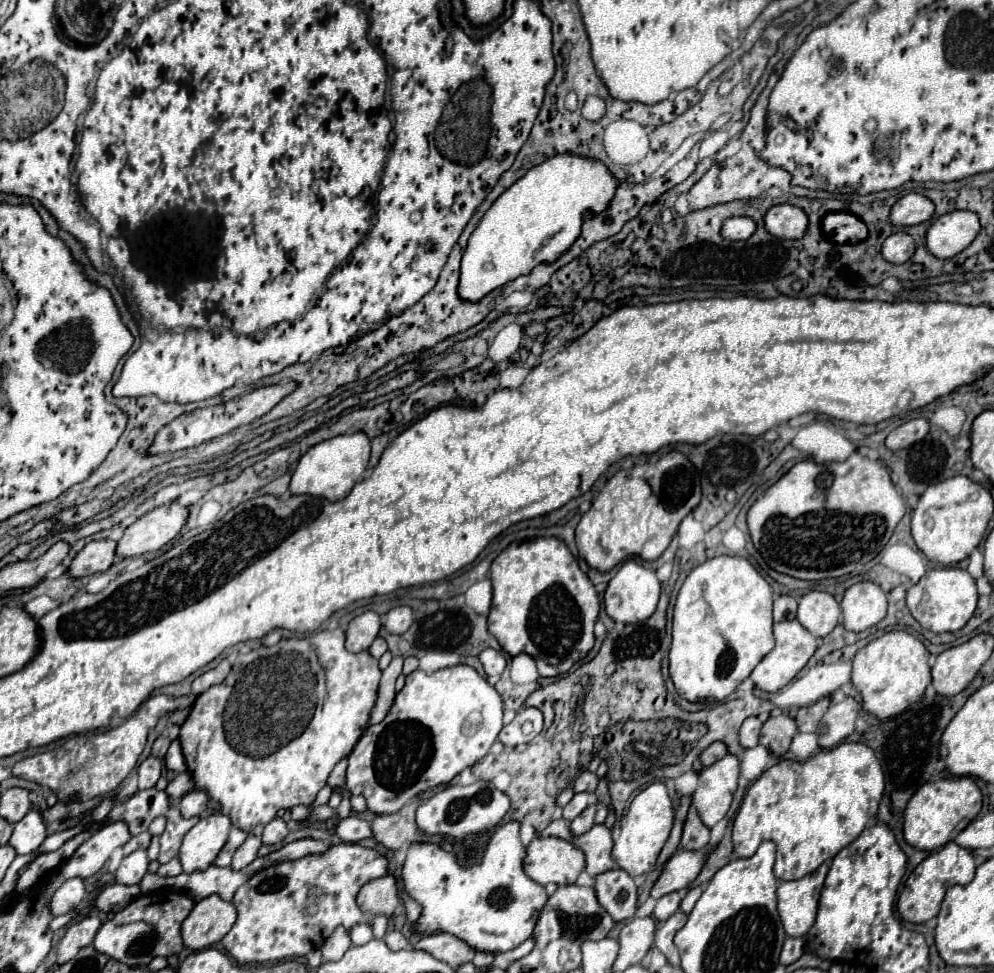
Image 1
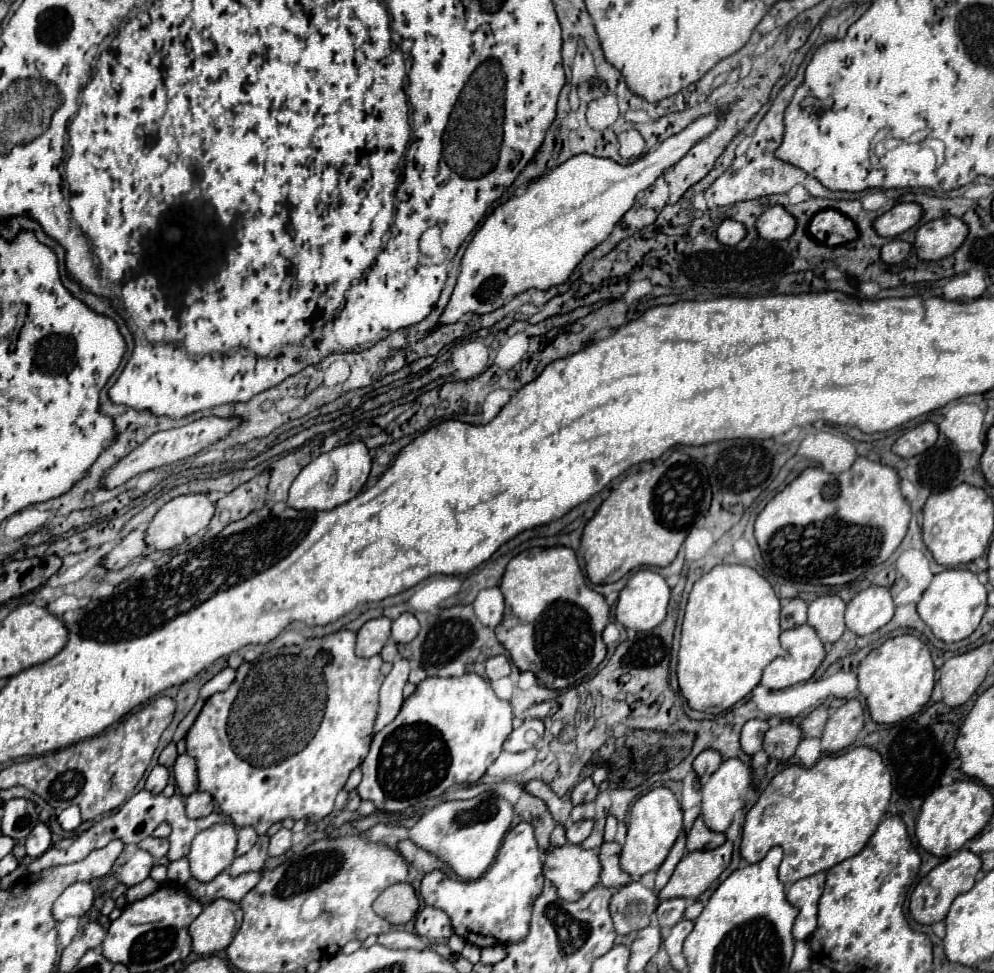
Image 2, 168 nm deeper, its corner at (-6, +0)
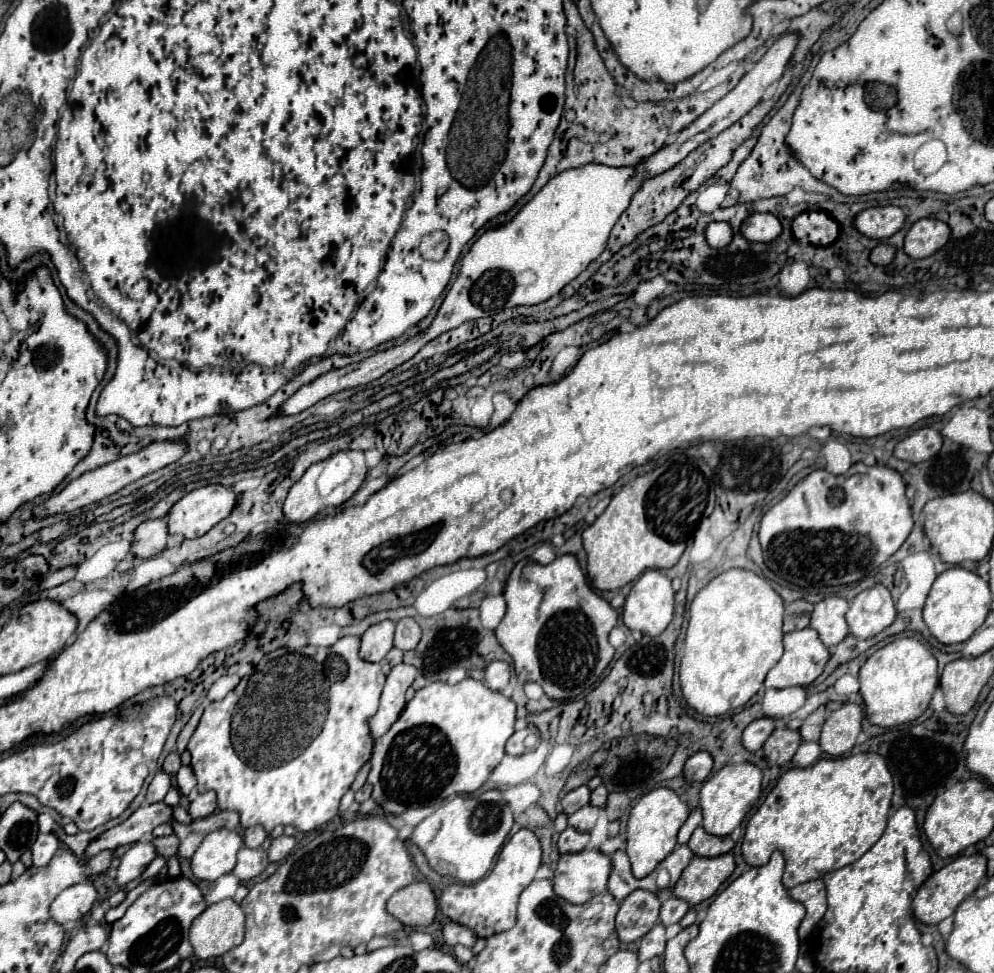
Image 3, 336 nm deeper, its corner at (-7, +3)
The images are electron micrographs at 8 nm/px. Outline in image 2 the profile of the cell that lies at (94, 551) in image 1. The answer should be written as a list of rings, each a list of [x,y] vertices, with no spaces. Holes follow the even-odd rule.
[[[133,530],[105,556],[103,564],[107,570],[119,570],[119,568],[125,568],[133,558],[143,556],[145,550],[147,550],[145,530]]]

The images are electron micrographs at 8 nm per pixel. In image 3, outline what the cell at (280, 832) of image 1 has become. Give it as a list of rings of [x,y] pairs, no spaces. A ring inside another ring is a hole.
[[[280,835],[276,839],[272,839],[272,845],[268,849],[268,855],[270,855],[270,861],[282,861],[286,859],[286,855],[292,851],[294,847],[294,837],[290,835]]]

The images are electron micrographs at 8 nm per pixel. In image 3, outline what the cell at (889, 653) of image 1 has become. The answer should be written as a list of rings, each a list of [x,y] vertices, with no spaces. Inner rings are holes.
[[[900,637],[878,649],[860,669],[860,695],[866,705],[866,719],[872,725],[894,727],[918,719],[938,685],[936,659],[928,647],[916,637]]]

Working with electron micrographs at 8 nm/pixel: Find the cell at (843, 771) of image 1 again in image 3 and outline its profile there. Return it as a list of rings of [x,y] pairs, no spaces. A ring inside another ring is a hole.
[[[856,753],[856,755],[848,755],[848,757],[836,757],[836,759],[832,759],[832,757],[822,757],[822,759],[820,759],[818,763],[814,763],[812,767],[806,767],[806,769],[802,769],[802,767],[788,769],[788,771],[778,779],[776,787],[768,793],[768,797],[766,797],[764,803],[758,807],[758,811],[750,817],[750,821],[748,821],[748,825],[746,825],[746,835],[744,835],[744,841],[742,841],[742,855],[744,855],[744,859],[746,859],[748,865],[760,867],[760,865],[764,865],[764,863],[768,861],[768,857],[770,857],[776,849],[782,851],[782,855],[784,855],[784,859],[786,859],[786,871],[784,871],[782,883],[786,885],[788,889],[792,889],[792,887],[796,887],[796,885],[800,885],[800,883],[804,883],[804,881],[820,879],[824,873],[834,871],[834,869],[840,869],[840,867],[846,867],[846,865],[854,863],[856,859],[860,859],[860,857],[882,837],[882,833],[884,833],[884,829],[886,829],[886,819],[888,819],[888,813],[891,807],[893,790],[892,775],[890,775],[890,771],[888,771],[888,767],[886,767],[886,761],[884,761],[880,755],[876,755],[876,753]]]

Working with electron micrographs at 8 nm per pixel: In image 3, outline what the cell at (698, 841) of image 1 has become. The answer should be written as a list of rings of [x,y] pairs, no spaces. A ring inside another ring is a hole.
[[[698,827],[690,841],[688,847],[692,849],[694,855],[698,857],[718,857],[720,853],[728,853],[734,847],[734,841],[730,837],[716,837],[704,831],[704,827]]]

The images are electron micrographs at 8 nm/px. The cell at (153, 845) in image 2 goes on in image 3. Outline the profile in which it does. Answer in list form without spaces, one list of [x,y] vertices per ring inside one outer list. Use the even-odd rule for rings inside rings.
[[[168,835],[168,837],[156,837],[156,839],[152,839],[152,845],[156,847],[156,853],[160,855],[160,857],[172,857],[172,855],[176,855],[176,851],[178,851],[178,837],[176,835]]]

